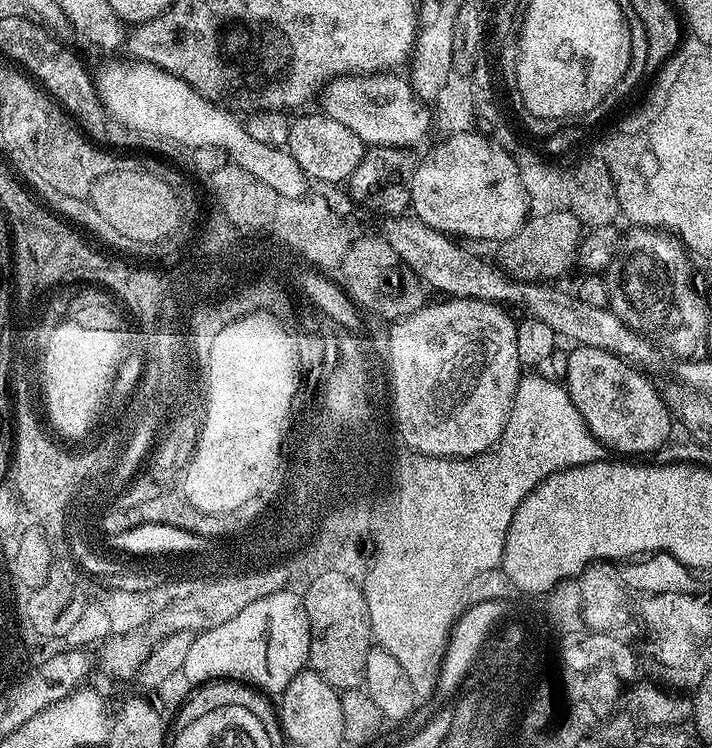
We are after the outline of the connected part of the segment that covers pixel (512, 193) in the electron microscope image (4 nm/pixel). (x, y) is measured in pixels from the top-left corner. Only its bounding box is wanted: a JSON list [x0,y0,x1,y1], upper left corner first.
[410,131,530,242]

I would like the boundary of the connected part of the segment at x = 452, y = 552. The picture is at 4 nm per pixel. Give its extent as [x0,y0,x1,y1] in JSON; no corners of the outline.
[368,374,605,701]

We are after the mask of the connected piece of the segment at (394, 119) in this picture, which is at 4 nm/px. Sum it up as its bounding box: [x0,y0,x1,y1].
[320,72,431,148]

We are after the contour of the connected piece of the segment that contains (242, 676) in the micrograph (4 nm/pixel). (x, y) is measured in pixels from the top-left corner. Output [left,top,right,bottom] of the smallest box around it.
[183,594,306,694]

